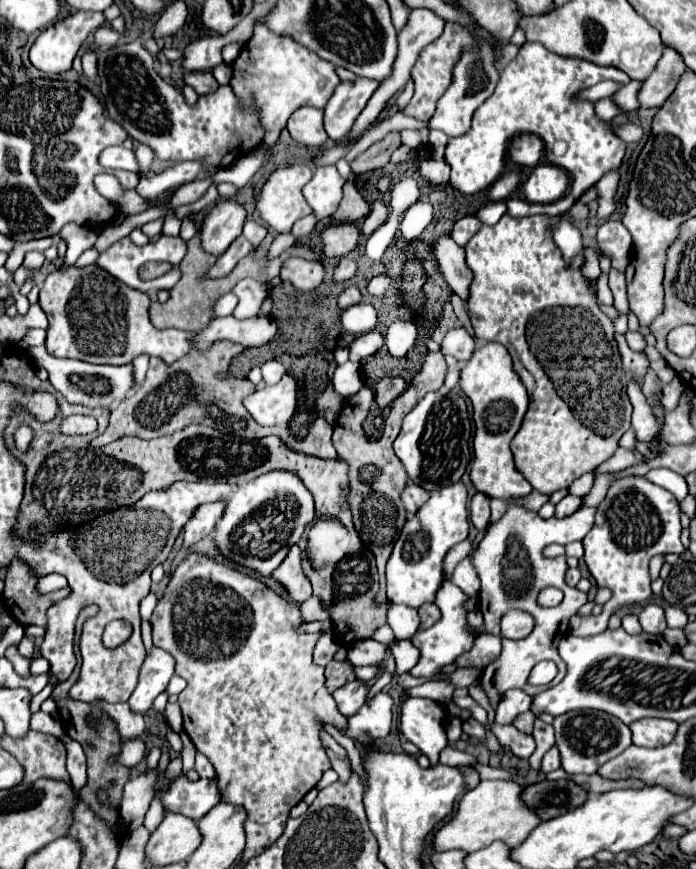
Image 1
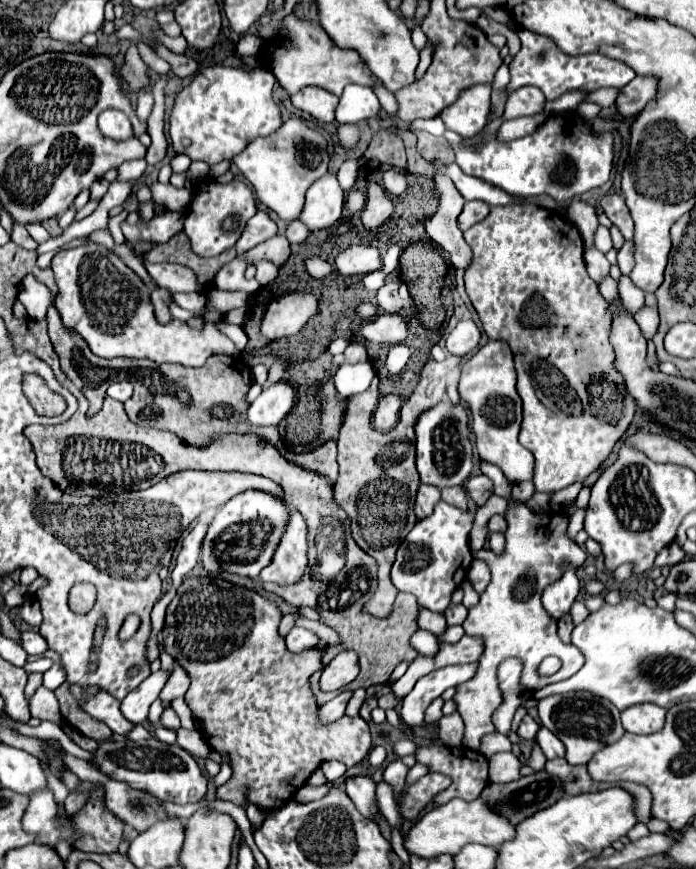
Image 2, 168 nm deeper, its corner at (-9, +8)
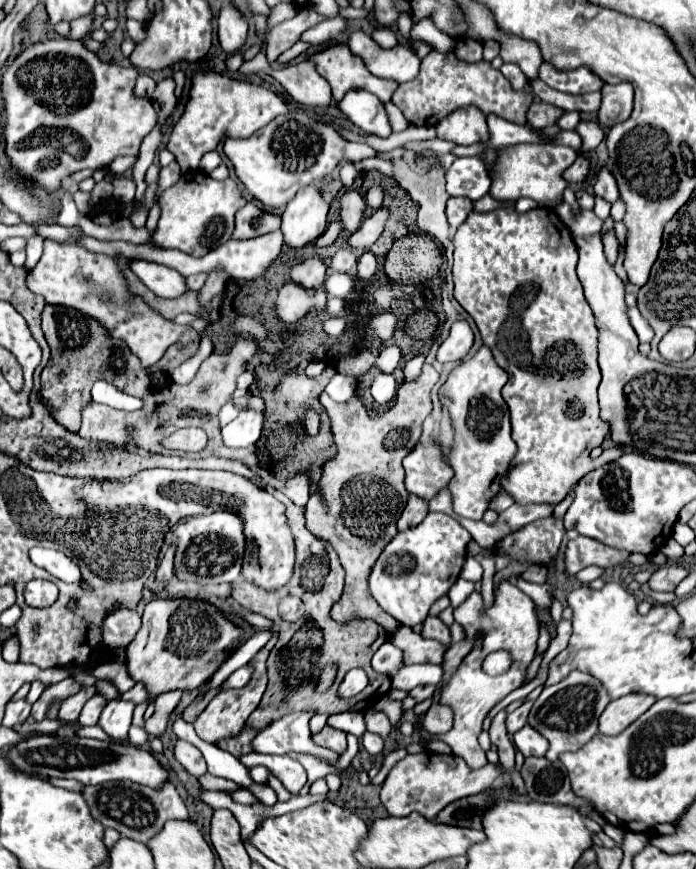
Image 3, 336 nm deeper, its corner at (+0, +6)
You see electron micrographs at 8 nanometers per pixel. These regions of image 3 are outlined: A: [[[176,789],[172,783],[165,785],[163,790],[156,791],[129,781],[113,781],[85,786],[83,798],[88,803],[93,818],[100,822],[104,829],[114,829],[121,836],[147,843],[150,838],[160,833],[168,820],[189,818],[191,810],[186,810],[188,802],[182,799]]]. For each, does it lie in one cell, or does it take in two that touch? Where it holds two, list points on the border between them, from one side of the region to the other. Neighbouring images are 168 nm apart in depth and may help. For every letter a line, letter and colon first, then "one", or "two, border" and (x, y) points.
A: one

